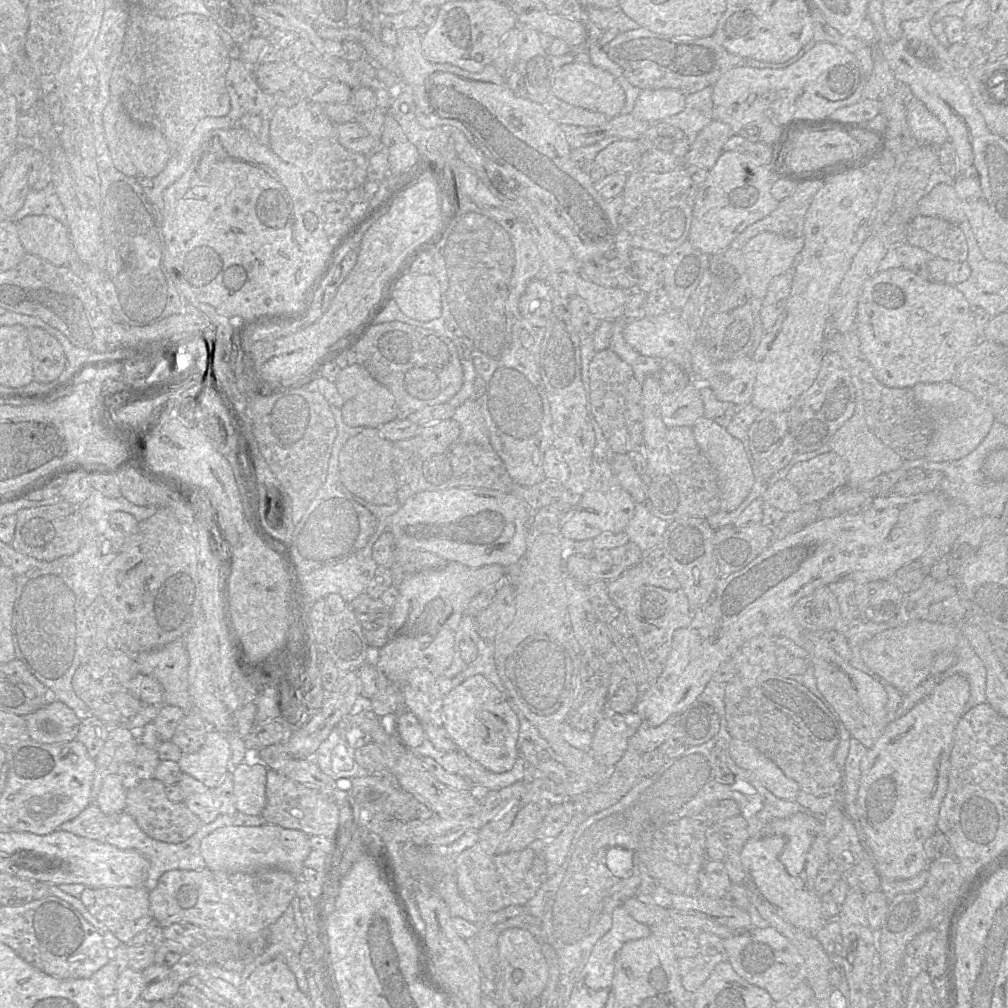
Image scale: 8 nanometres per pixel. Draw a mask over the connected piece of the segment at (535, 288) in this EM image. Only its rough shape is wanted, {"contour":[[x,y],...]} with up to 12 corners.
{"contour":[[544,279],[531,280],[519,311],[532,326],[547,326],[553,291]]}

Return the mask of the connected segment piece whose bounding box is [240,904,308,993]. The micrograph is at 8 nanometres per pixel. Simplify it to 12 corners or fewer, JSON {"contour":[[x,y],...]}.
{"contour":[[288,905],[268,928],[267,947],[240,973],[281,957],[308,993],[300,953],[307,945]]}

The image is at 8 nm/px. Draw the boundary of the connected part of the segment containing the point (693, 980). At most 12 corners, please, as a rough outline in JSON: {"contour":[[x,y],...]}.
{"contour":[[700,932],[694,967],[681,979],[696,993],[717,964],[728,961],[722,938]]}

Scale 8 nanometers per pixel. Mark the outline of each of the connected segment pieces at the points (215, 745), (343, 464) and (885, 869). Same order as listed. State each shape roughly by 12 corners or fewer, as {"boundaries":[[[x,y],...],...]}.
{"boundaries":[[[210,730],[177,763],[212,789],[228,771],[228,735]],[[364,428],[343,445],[354,497],[397,504],[392,442]],[[970,684],[890,720],[856,810],[881,881],[929,862]]]}

